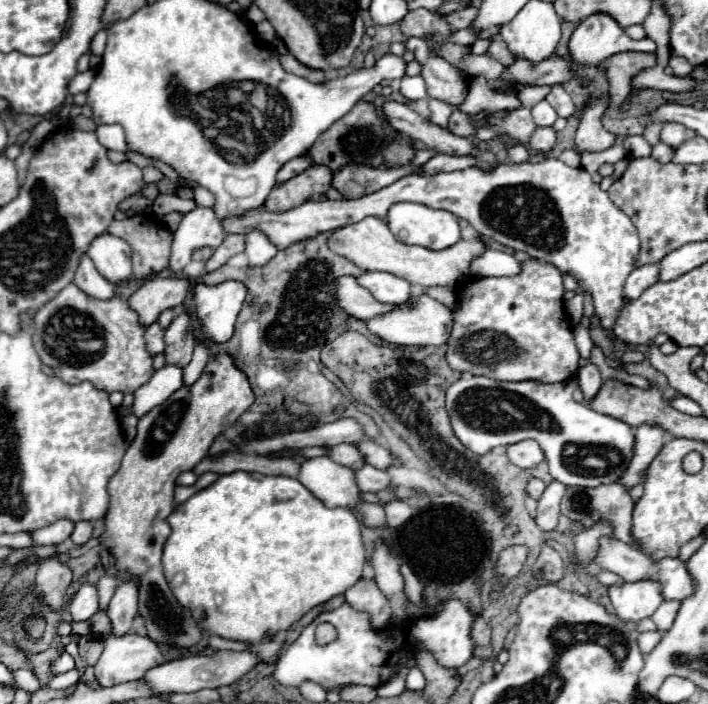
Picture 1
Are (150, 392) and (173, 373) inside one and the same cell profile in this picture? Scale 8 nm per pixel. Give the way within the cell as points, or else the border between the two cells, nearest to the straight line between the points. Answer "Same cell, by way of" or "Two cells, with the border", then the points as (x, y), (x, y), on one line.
Same cell, by way of (161, 388)

